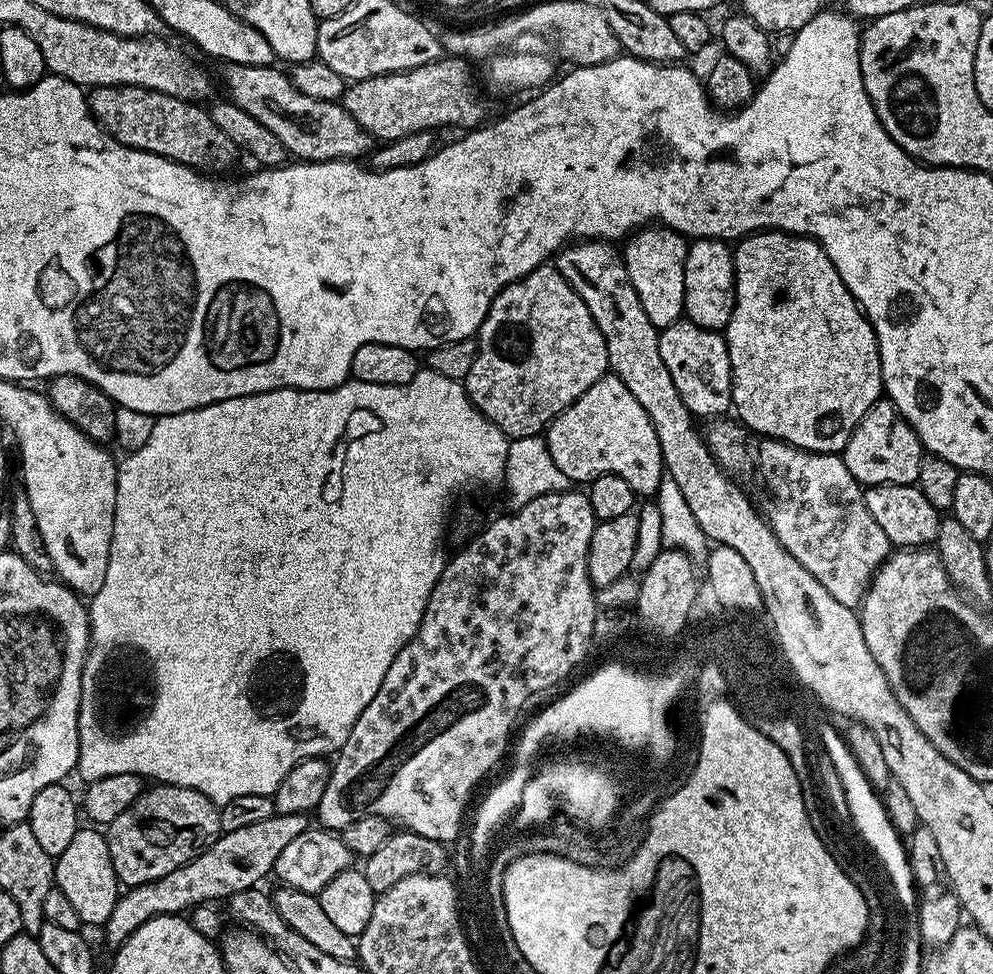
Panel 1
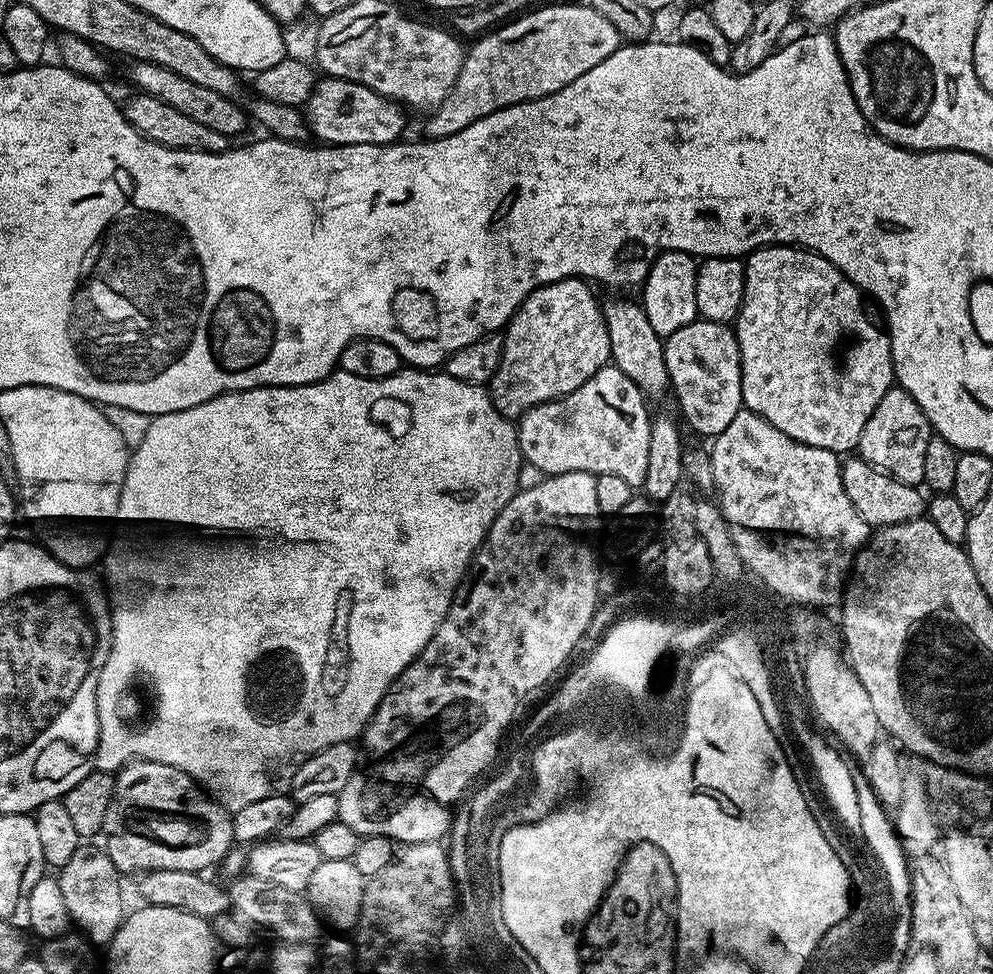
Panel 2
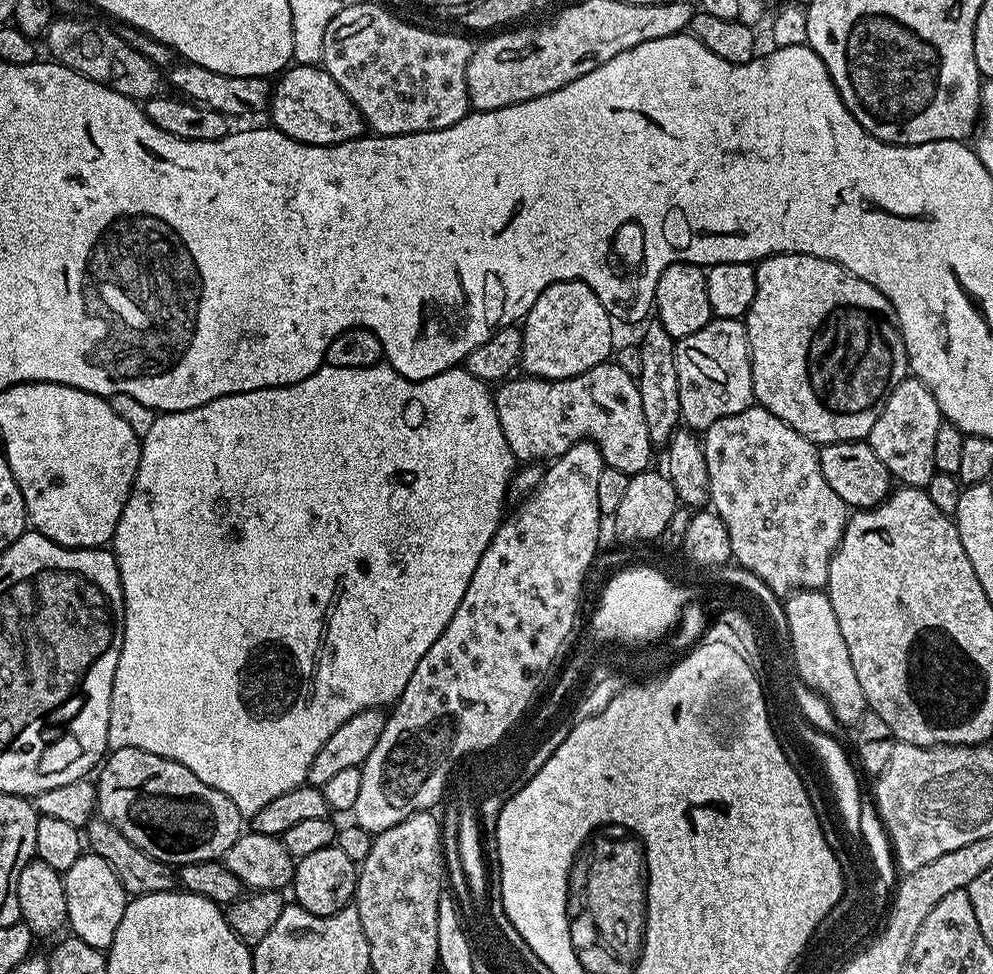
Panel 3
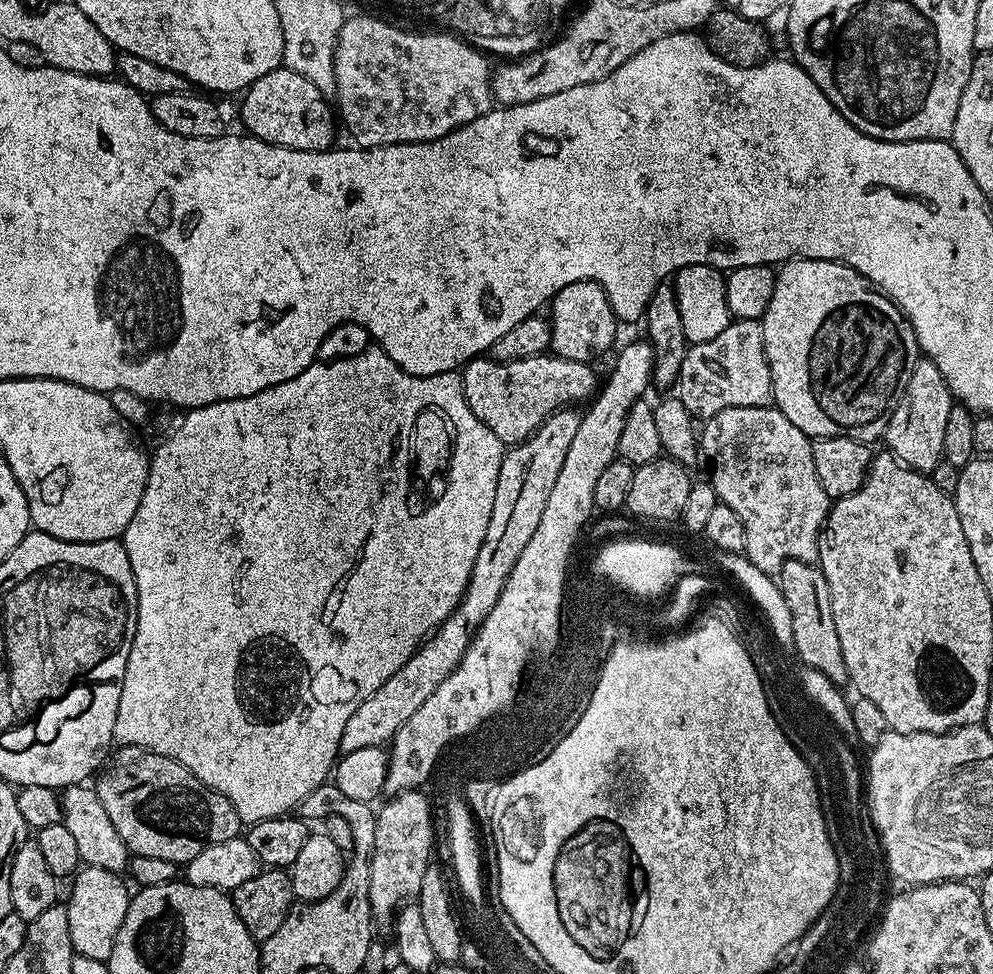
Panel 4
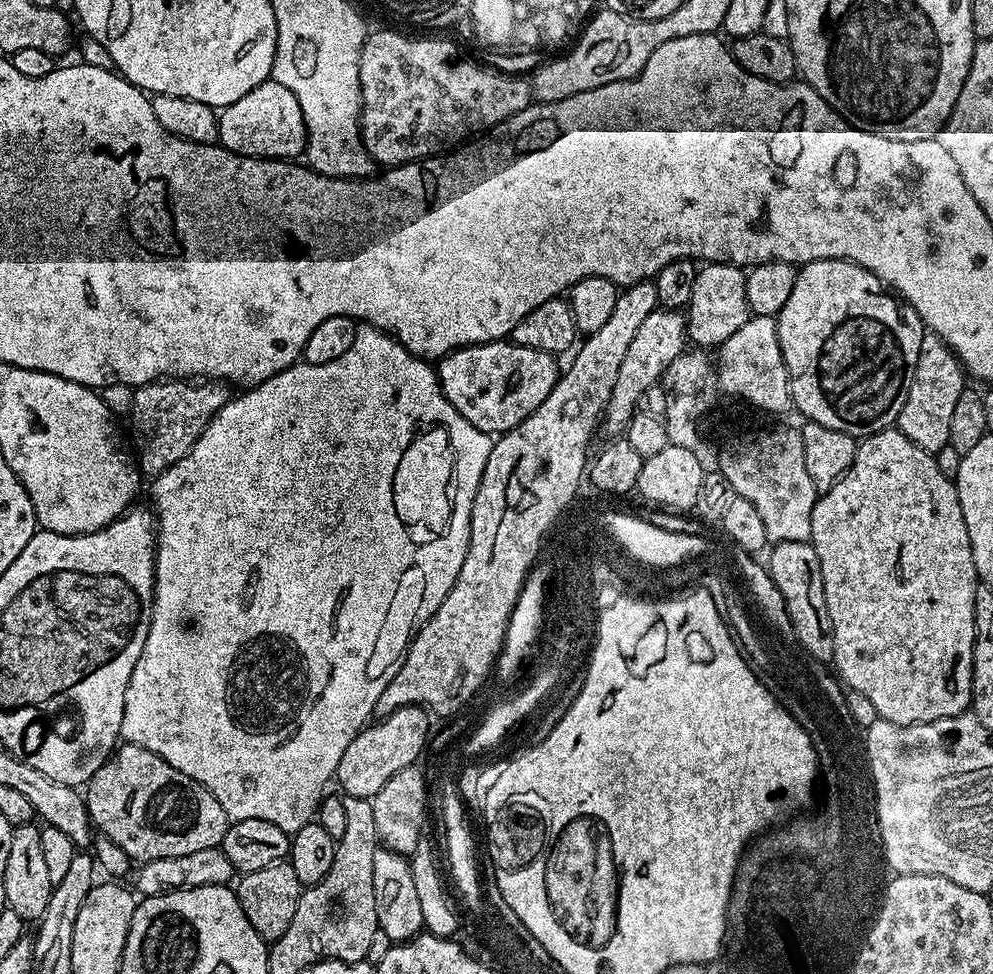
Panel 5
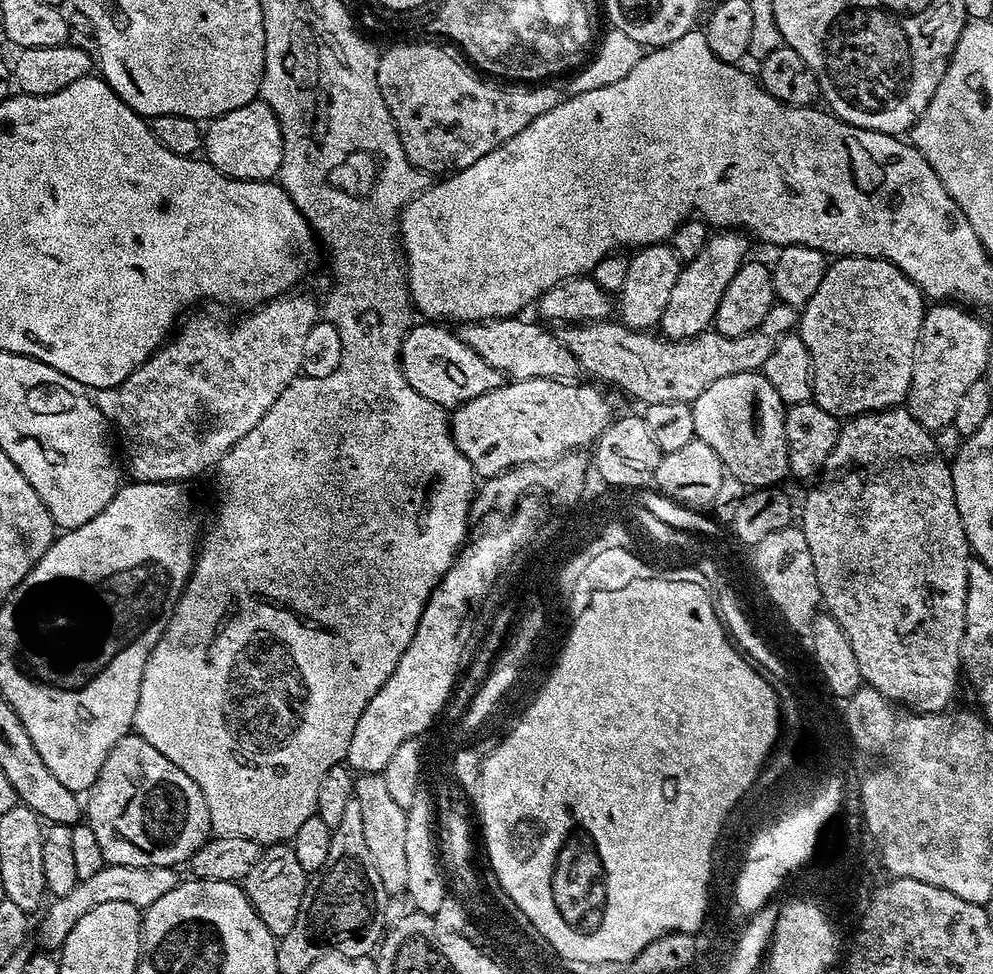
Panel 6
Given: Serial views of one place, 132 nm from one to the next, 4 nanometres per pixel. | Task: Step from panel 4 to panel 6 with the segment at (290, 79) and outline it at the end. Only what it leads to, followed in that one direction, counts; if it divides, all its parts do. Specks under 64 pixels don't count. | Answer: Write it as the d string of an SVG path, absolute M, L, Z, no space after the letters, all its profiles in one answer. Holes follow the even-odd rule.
M259 98L238 110L230 110L207 121L202 132L202 152L208 163L222 174L239 180L272 180L279 177L284 157L280 120L274 110Z

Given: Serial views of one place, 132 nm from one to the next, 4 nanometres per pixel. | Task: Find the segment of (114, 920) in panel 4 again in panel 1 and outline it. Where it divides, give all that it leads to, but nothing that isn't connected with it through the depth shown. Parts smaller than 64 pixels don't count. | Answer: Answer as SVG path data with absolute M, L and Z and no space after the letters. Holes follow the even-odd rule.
M77 827L74 839L66 845L66 850L62 850L62 854L55 857L54 884L62 890L62 894L66 894L66 899L74 906L81 925L103 926L110 918L110 910L114 910L116 905L118 881L114 862L110 862L107 835L95 827L84 827Z

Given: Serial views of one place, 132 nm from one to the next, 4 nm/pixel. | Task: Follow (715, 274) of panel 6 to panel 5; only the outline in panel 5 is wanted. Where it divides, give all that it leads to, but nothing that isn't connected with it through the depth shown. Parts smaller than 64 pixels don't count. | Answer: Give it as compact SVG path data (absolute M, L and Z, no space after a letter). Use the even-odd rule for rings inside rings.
M657 307L655 312L642 321L638 334L634 334L630 347L626 349L626 358L618 369L618 379L614 382L614 390L610 390L608 405L604 408L602 428L612 432L608 434L620 434L627 429L630 418L640 405L640 396L650 390L650 386L660 384L670 362L674 362L674 358L678 358L686 350L687 334L686 316L680 310Z

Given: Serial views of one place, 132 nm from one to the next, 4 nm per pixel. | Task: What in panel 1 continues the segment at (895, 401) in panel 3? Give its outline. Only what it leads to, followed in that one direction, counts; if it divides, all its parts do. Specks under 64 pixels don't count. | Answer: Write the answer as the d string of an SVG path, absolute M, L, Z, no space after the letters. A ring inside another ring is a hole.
M887 398L877 400L874 407L861 418L842 453L846 470L850 470L850 474L854 474L854 478L862 486L915 484L920 459L925 454L916 431L907 424L904 415Z

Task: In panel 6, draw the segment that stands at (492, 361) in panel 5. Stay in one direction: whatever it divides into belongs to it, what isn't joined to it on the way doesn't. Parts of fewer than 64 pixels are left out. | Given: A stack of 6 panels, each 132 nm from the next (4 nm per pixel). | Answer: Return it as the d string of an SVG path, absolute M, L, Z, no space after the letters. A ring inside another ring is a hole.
M436 322L413 323L400 347L400 365L406 374L406 382L410 382L422 398L430 398L430 402L445 410L470 402L470 398L478 398L478 394L486 394L506 380L502 372L488 365L481 354L448 328L451 327Z

